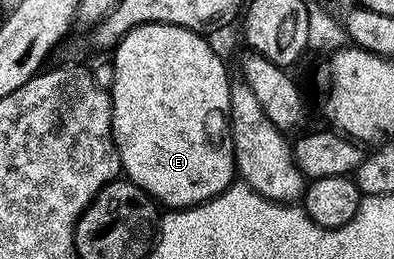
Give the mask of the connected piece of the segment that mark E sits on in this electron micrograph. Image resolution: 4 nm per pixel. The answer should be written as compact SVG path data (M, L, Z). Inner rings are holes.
M138 25L113 50L115 78L111 88L111 130L119 148L126 180L141 187L168 210L192 209L221 195L236 180L231 136L230 87L227 65L215 54L202 32L180 25Z

